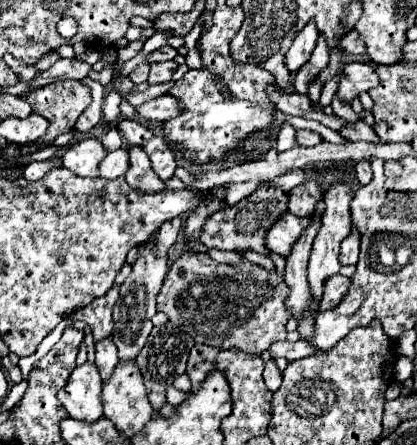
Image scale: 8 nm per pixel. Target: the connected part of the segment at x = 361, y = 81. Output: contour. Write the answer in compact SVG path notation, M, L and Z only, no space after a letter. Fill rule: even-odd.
M351 62L343 68L341 84L339 84L339 98L351 100L359 96L361 92L367 92L379 84L379 76L375 74L375 68L371 62Z

